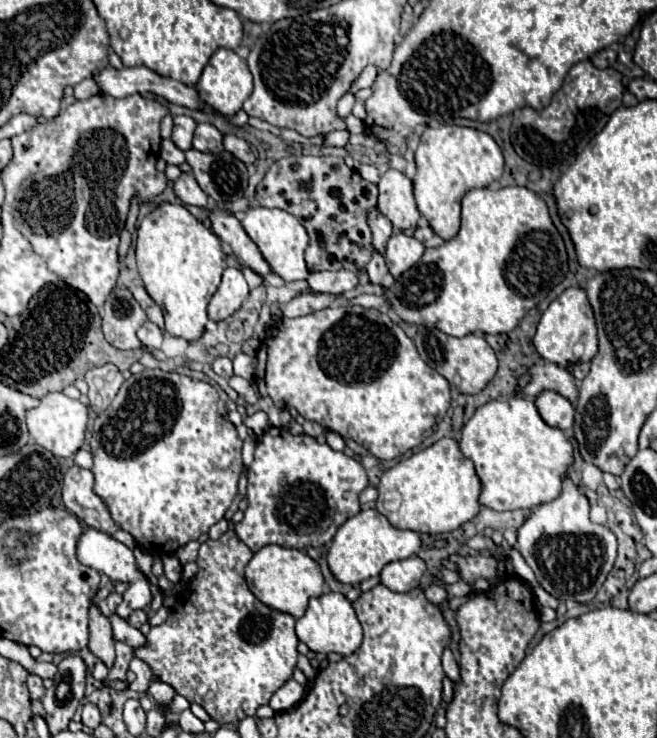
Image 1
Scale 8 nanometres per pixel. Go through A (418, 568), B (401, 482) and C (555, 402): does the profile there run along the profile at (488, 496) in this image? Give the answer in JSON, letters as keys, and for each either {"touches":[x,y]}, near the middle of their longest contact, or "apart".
{"A":"apart","B":{"touches":[474,470]},"C":{"touches":[544,420]}}

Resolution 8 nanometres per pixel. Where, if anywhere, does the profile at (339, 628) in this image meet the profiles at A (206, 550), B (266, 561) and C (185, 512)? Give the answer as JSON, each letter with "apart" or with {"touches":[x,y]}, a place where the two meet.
{"A":{"touches":[295,630]},"B":{"touches":[307,603]},"C":"apart"}

